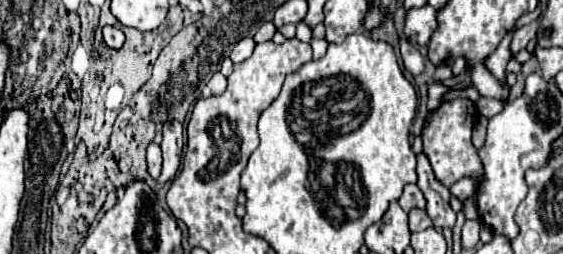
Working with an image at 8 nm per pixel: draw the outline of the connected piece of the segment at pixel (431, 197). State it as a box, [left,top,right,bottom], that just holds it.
[416,153,456,229]

